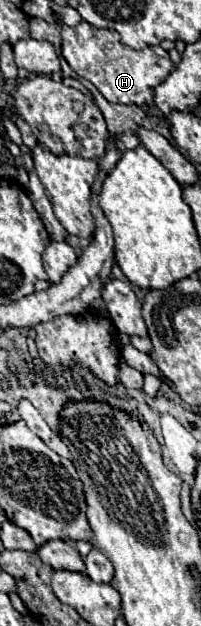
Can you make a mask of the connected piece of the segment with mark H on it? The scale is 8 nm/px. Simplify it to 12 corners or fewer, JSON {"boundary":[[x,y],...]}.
{"boundary":[[60,21],[62,57],[110,103],[152,105],[174,69],[160,45]]}

